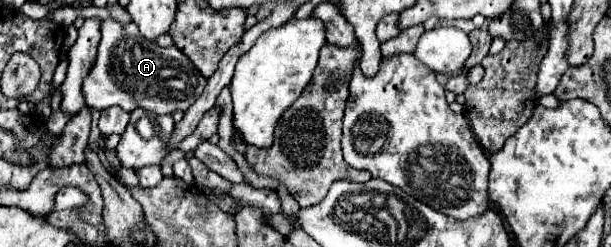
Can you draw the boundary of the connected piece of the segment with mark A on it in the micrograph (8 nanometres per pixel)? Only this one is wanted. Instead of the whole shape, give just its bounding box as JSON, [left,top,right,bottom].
[83,19,207,115]

